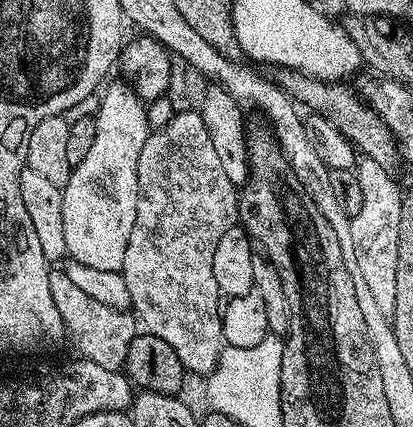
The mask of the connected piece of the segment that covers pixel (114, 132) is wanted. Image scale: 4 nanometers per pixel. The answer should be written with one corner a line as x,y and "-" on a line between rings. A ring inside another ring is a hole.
110,82
100,96
95,142
87,149
87,157
75,164
61,196
68,258
94,269
120,272
131,229
135,229
139,153
151,128
146,104
124,82
116,82

